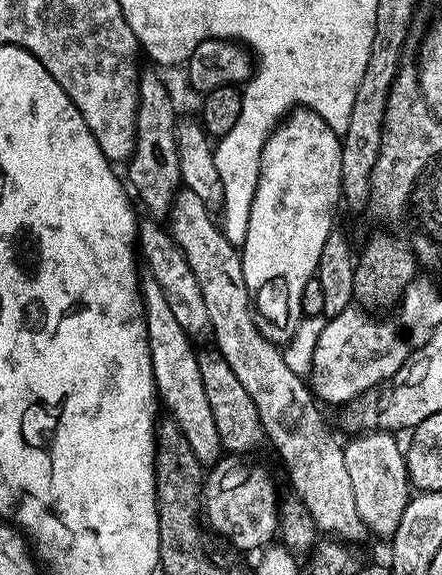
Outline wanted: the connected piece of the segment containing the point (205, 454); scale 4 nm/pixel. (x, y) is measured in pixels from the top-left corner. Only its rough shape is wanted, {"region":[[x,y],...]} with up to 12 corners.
{"region":[[150,274],[143,317],[158,399],[204,466],[221,445],[192,337]]}

